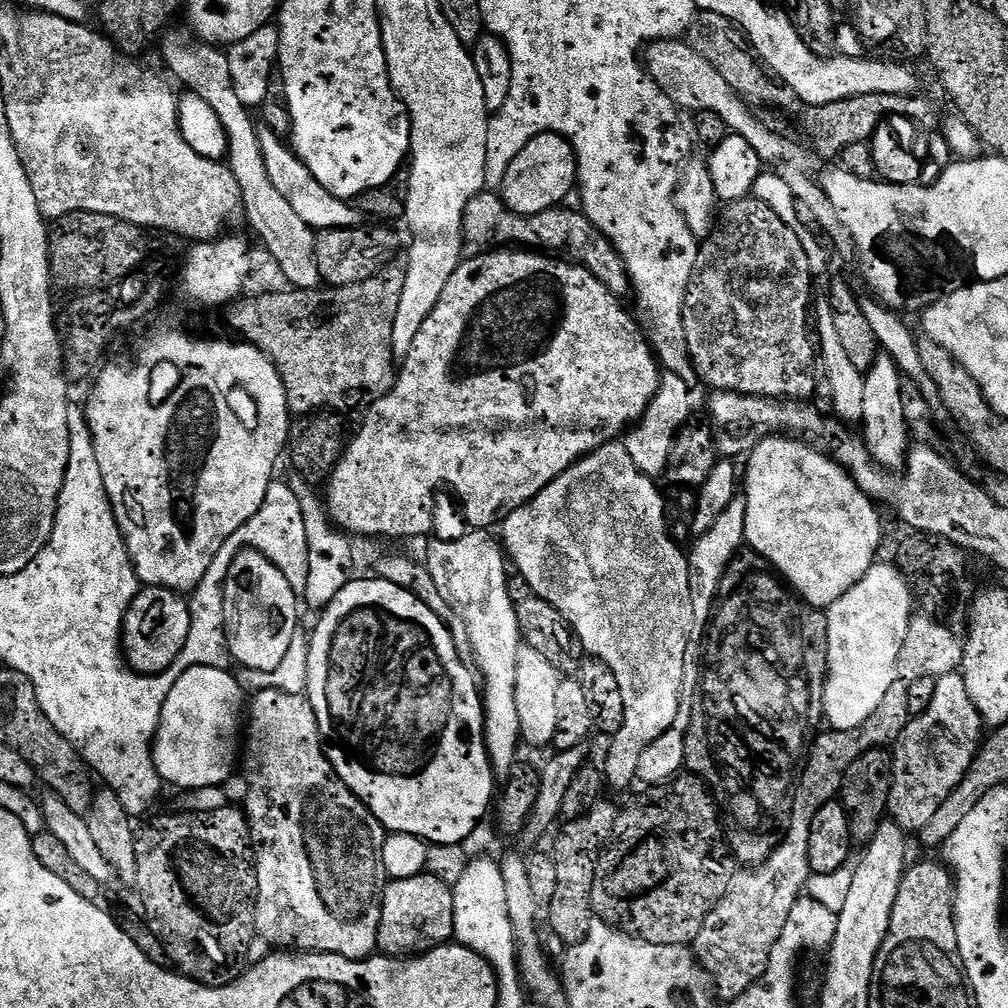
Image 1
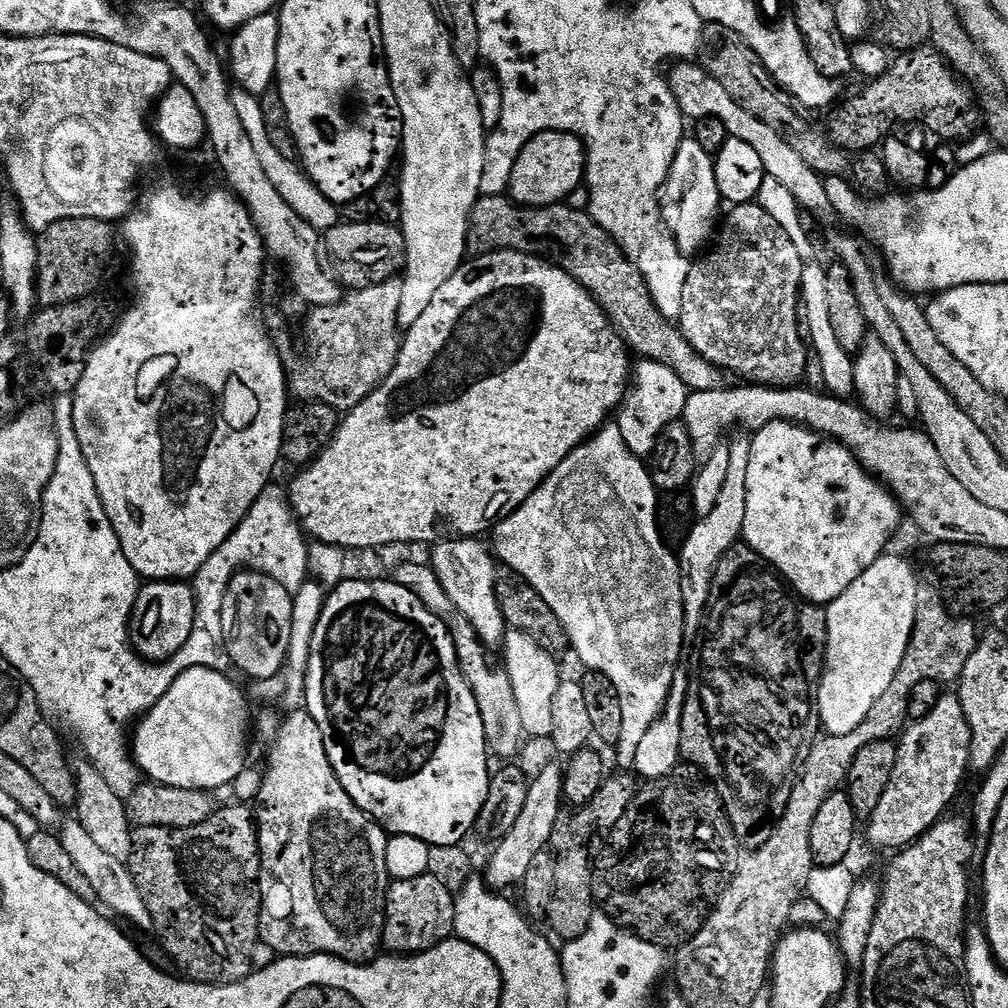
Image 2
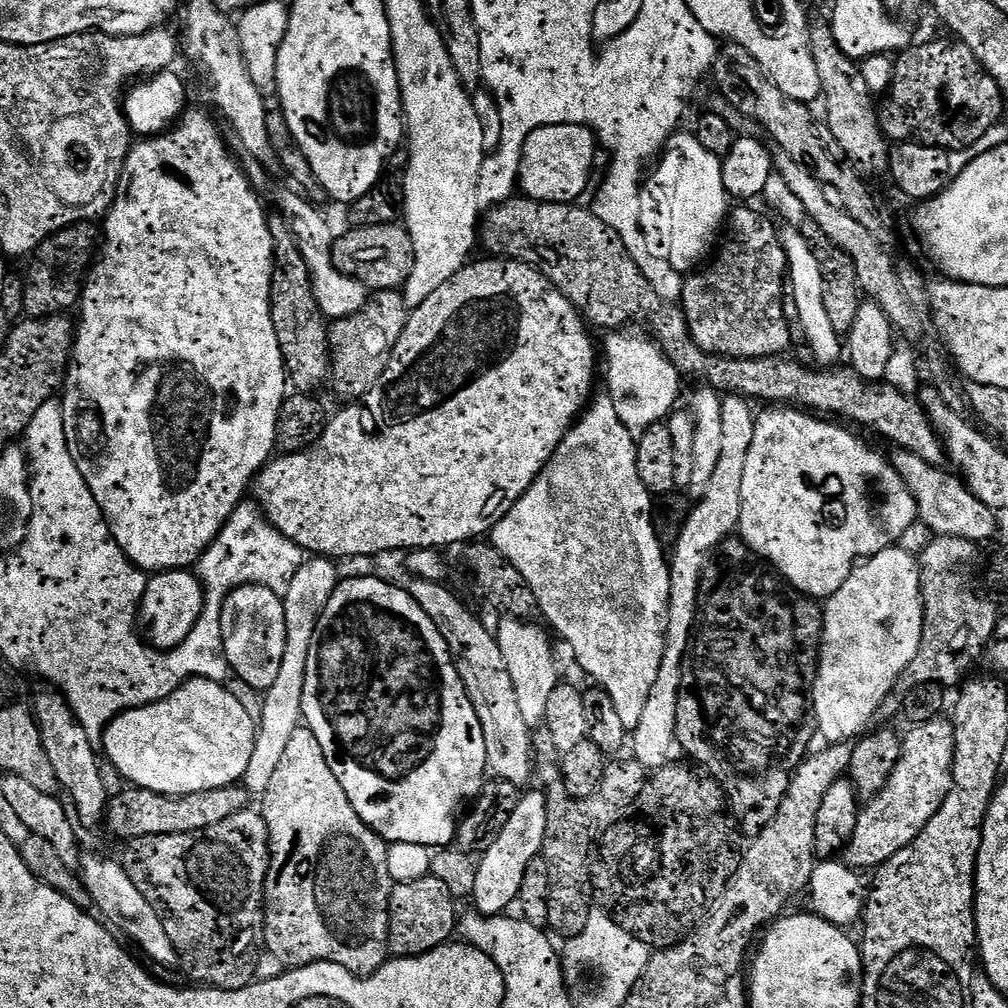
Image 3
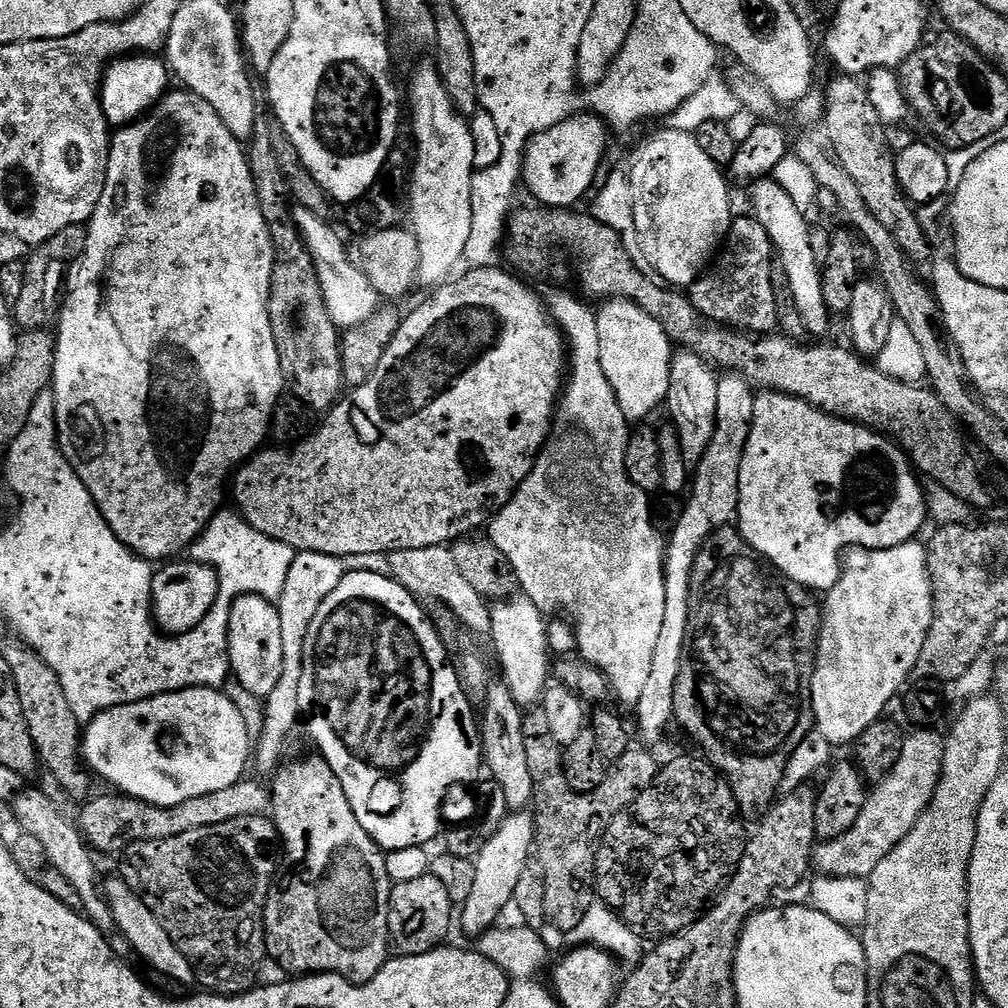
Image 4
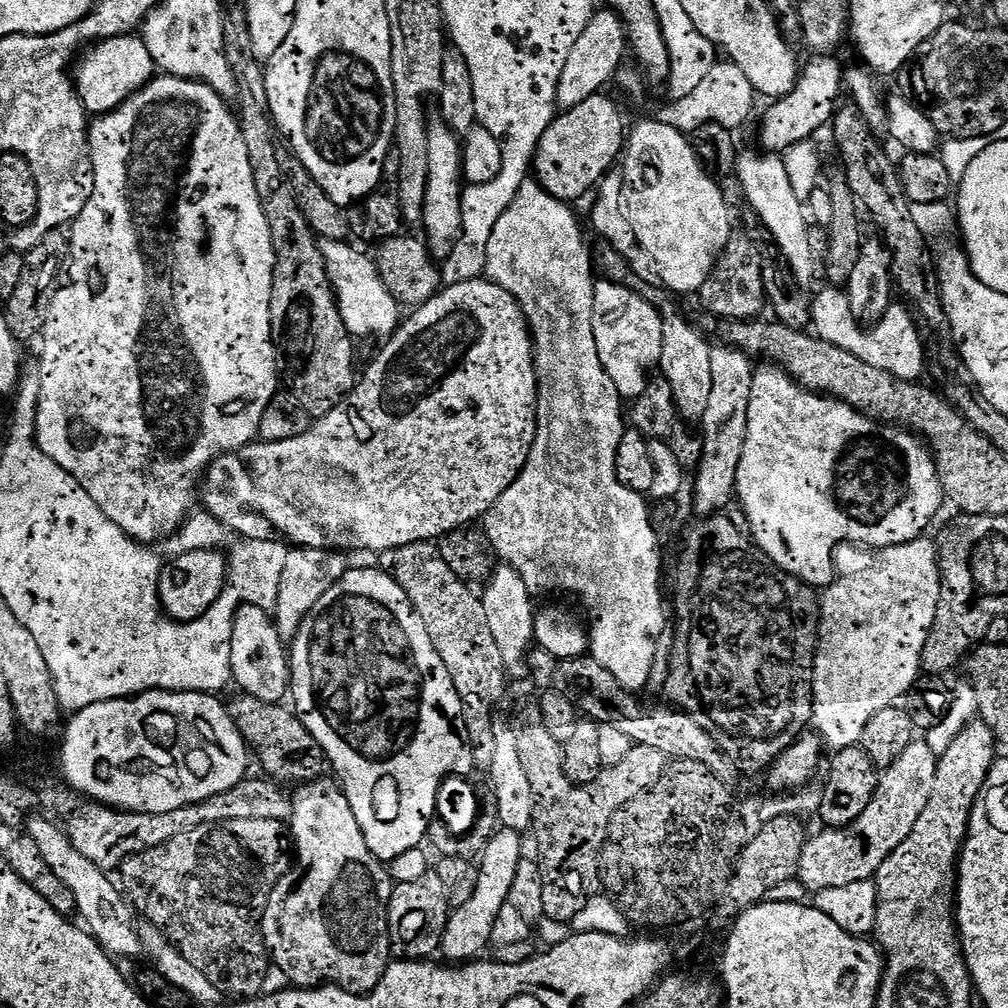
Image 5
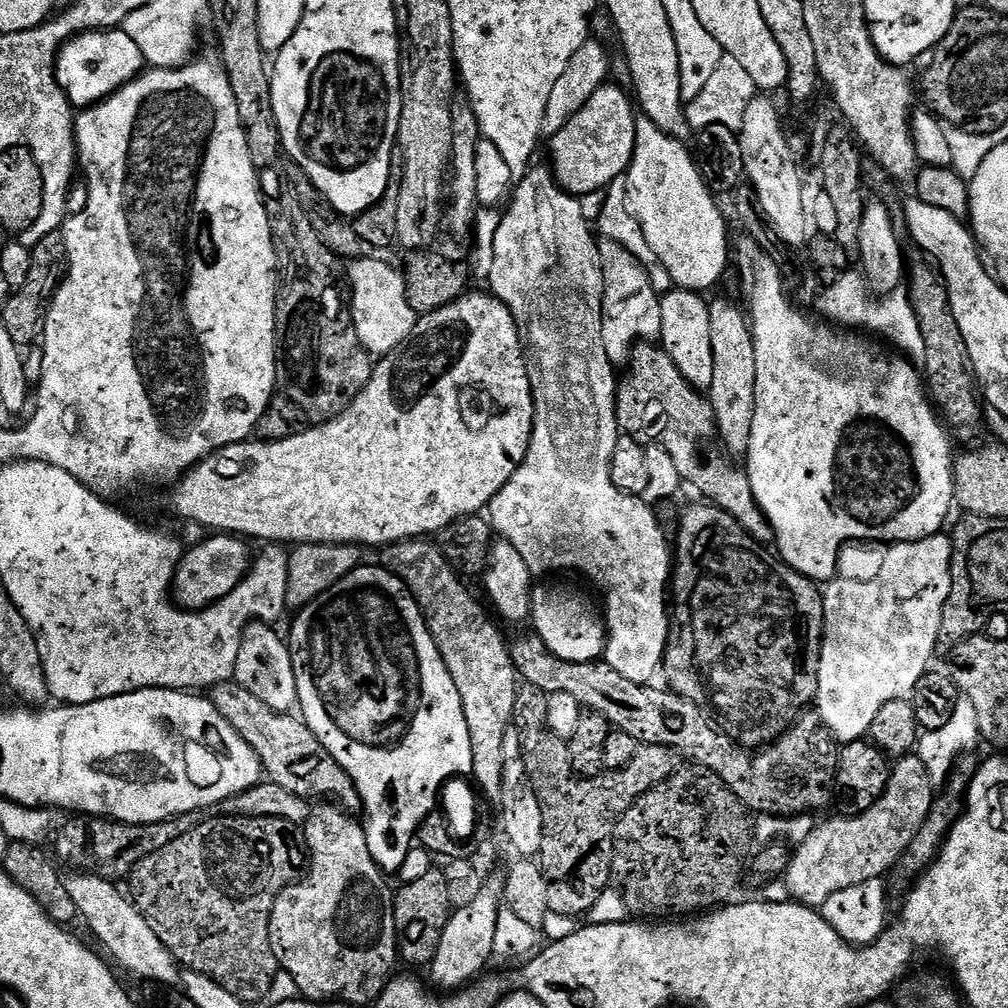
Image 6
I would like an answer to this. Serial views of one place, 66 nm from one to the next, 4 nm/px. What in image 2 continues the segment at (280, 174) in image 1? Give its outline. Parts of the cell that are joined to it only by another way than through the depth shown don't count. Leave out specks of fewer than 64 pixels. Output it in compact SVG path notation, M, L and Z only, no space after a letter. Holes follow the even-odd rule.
M233 91L232 101L234 102L234 110L238 110L238 118L242 118L242 126L246 129L246 135L250 138L250 143L254 145L254 151L258 154L258 159L264 169L266 175L270 177L270 182L274 186L274 190L278 190L278 194L282 194L282 198L286 198L286 202L290 202L290 206L294 206L294 210L306 222L310 222L310 226L314 226L317 230L327 230L332 228L338 222L337 205L326 198L326 194L322 194L322 190L303 167L291 164L286 157L280 153L278 145L272 141L272 136L268 133L268 124L264 121L264 108L261 97L242 92Z

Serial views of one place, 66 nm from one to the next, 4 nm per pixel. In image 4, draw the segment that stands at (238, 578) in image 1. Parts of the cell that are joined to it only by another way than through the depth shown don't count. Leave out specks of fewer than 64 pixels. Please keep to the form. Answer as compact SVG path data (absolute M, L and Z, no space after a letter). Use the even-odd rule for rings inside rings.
M257 595L238 597L230 610L228 656L232 660L234 680L248 688L252 696L266 698L282 678L282 618L273 601Z

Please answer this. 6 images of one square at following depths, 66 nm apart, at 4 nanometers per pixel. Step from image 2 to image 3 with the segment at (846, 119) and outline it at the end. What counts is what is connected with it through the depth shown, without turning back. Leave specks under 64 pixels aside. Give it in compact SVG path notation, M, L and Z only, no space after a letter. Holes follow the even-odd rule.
M947 39L932 40L929 44L913 43L895 57L892 85L886 92L888 101L885 102L884 108L882 104L878 115L885 133L892 134L896 124L901 124L902 127L917 132L920 135L917 137L931 144L933 148L954 152L974 145L985 132L1005 119L1006 98L1000 93L998 82L994 82L994 78L981 66L976 55L955 39Z

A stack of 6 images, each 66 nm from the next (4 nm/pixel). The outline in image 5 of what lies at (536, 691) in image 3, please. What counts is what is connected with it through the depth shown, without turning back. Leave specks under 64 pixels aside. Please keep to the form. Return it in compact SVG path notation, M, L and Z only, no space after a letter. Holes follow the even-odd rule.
M511 566L497 567L487 584L488 589L482 592L486 622L490 622L490 630L494 633L494 640L498 642L498 650L502 650L509 673L513 677L525 675L525 660L533 651L536 639L537 609L532 608L534 594L528 589L526 582L520 577L520 573Z

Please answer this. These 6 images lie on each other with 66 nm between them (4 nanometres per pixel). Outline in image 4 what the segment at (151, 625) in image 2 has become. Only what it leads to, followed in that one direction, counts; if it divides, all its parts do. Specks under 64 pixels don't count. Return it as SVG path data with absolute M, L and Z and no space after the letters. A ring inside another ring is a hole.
M192 558L184 559L165 563L152 573L152 619L155 627L170 636L194 630L214 606L219 592L219 575L214 568L197 564Z

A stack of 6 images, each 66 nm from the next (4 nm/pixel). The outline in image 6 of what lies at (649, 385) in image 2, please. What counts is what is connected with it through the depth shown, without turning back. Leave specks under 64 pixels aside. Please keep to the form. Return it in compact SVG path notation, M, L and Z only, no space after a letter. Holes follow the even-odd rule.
M607 238L601 239L599 246L604 263L602 346L606 346L606 354L614 366L624 366L631 361L632 349L637 344L659 341L662 330L661 293L650 282L647 268L643 268L630 250Z

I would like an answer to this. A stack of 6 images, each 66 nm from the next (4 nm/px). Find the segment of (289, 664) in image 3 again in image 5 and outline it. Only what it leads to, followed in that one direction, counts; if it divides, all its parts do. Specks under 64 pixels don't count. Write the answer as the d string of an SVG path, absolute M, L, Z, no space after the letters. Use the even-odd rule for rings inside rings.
M293 547L283 571L281 589L274 611L276 629L285 638L295 637L304 620L318 606L322 594L330 590L349 570L345 553L331 548L297 548Z

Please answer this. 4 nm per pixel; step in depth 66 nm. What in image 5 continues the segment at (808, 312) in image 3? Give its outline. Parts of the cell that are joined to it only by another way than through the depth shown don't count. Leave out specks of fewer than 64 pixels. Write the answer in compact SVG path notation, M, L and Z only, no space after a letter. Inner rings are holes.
M761 155L748 156L745 160L743 157L738 164L740 188L748 199L747 207L755 212L756 217L766 226L766 230L770 230L772 243L780 248L780 256L788 263L785 265L794 273L797 282L805 286L811 285L811 280L816 276L817 249L808 233L810 220L806 215L805 205L794 192L794 186L791 185L788 164L780 161L783 159L779 155Z

